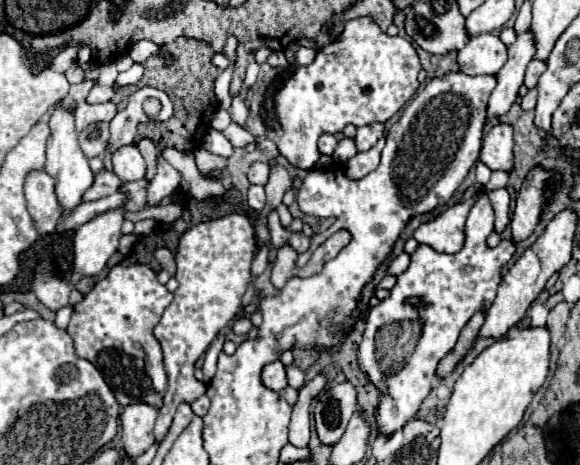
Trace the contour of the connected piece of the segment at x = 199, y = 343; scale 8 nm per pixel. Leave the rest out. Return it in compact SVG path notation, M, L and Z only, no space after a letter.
M242 214L202 222L182 234L176 254L178 290L174 292L172 304L164 310L162 320L154 328L154 336L164 350L164 364L168 372L164 406L158 410L158 420L154 426L156 442L166 438L178 404L194 402L206 392L206 384L194 378L194 364L224 330L224 326L232 322L236 310L240 308L242 296L250 284L250 262L254 258L254 248L254 228Z

